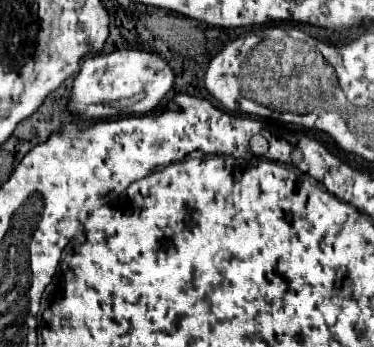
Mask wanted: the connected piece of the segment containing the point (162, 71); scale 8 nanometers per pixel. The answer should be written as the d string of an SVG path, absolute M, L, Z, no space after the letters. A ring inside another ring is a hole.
M125 48L125 50L115 50L109 54L99 54L99 56L87 58L83 62L83 66L75 78L75 84L73 84L69 108L71 108L71 112L77 112L81 120L101 120L101 118L113 118L113 116L147 114L173 88L173 80L175 80L173 68L155 52L147 52L147 50L139 50L139 48Z

